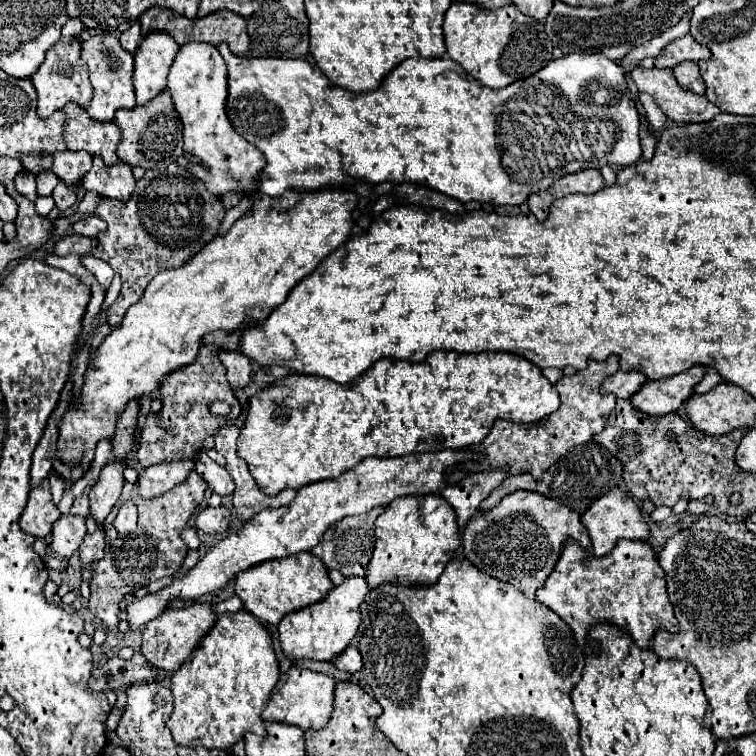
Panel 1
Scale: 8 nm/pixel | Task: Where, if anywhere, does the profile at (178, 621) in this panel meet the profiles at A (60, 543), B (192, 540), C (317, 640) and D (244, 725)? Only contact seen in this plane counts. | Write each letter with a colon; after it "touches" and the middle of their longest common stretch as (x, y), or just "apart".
A: apart
B: apart
C: apart
D: touches (196, 645)

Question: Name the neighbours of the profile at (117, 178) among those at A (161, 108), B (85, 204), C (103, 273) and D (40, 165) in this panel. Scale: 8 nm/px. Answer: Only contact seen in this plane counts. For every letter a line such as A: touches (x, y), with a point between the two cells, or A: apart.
A: touches (125, 163)
B: touches (94, 192)
C: apart
D: apart

